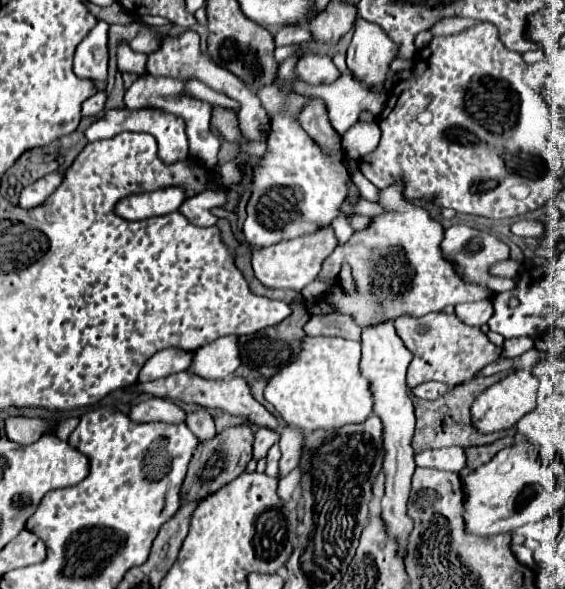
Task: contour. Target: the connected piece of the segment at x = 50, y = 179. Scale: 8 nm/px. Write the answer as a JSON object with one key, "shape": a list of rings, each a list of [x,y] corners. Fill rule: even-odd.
{"shape":[[[50,173],[42,179],[38,179],[36,183],[32,185],[26,185],[20,193],[20,201],[18,205],[24,207],[24,209],[30,209],[30,207],[38,207],[42,203],[42,199],[46,199],[62,181],[62,175],[64,173]]]}

